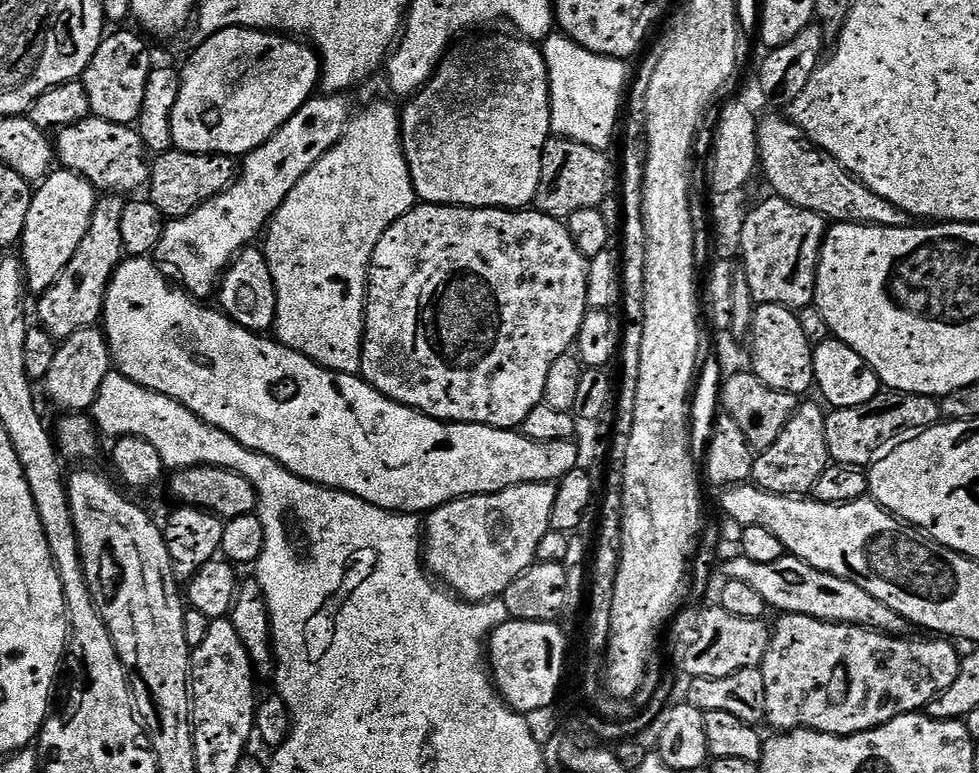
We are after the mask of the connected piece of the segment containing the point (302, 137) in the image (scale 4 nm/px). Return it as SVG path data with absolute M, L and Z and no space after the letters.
M320 94L307 100L267 142L243 157L242 175L228 189L195 208L190 215L173 219L165 227L164 236L160 240L158 249L159 255L164 255L172 264L180 264L184 260L184 264L188 268L194 267L196 256L200 256L200 268L190 269L184 276L185 282L183 281L189 289L194 290L197 297L208 298L204 296L210 295L211 292L213 295L224 269L232 263L242 249L249 247L255 241L252 239L259 232L261 235L267 229L272 217L282 206L286 194L290 194L290 190L294 190L294 186L298 186L301 178L341 140L350 119L348 98L344 94Z

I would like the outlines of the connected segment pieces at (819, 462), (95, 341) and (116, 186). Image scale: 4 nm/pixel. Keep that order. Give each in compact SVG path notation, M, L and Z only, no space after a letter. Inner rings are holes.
M801 403L790 422L786 422L786 430L778 434L778 442L763 449L753 459L752 480L757 488L779 496L804 498L811 493L818 478L822 478L822 474L828 469L830 457L826 446L826 412L817 404Z
M99 327L78 330L78 334L70 334L57 347L54 354L54 363L50 366L50 374L42 382L42 388L48 391L48 396L61 409L64 414L84 414L89 411L88 407L95 405L100 398L100 387L106 382L109 372L113 371L112 351L108 348L108 338Z
M90 115L59 129L54 136L54 152L65 169L92 183L104 194L136 194L147 189L150 153L144 147L139 131L127 124L106 122ZM132 192L132 193L128 193Z

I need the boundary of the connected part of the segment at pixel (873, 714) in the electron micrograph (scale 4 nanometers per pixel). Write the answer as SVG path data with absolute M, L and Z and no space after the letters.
M787 614L779 617L780 621L774 624L772 641L766 650L766 658L760 663L760 673L766 682L766 720L772 723L773 729L780 732L792 732L796 728L809 728L835 736L853 736L859 732L869 732L871 728L882 726L899 716L905 716L911 712L920 712L927 709L929 702L942 690L954 686L958 679L958 670L962 652L955 648L957 645L948 638L928 638L932 640L908 640L907 635L889 636L887 632L875 632L872 628L859 628L853 624L827 624L825 620L815 620L809 616L789 616Z

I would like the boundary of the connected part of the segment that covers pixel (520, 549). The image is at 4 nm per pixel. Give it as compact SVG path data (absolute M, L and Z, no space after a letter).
M534 482L533 484L515 484L512 488L503 488L500 492L485 492L479 496L464 496L460 500L451 500L449 504L444 504L441 508L433 508L427 513L426 523L422 528L422 559L426 565L427 571L443 587L451 590L461 600L470 600L473 602L483 602L503 597L504 591L529 568L531 564L537 563L536 551L543 536L548 533L552 527L552 515L554 514L554 498L556 497L556 484L543 484Z

